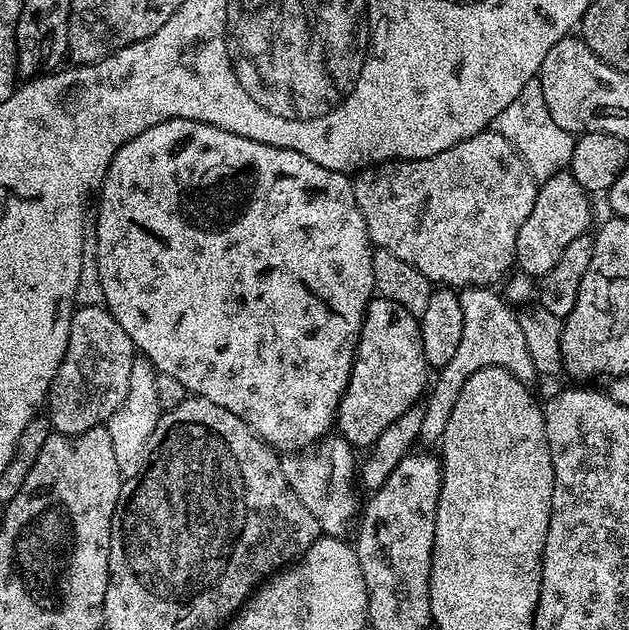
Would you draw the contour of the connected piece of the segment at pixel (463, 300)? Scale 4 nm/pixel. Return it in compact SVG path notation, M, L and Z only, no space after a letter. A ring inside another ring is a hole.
M471 286L458 294L460 308L464 312L464 336L460 336L460 348L456 348L456 356L452 356L452 360L448 360L448 364L437 371L438 379L435 382L433 379L432 389L425 399L423 443L437 443L441 439L444 428L448 428L448 416L456 404L456 396L460 396L460 388L464 388L472 372L495 366L512 372L516 380L527 384L539 377L538 370L532 364L532 356L528 356L528 344L524 344L524 332L520 332L518 315L511 303L499 291L498 294L494 288L484 286Z

